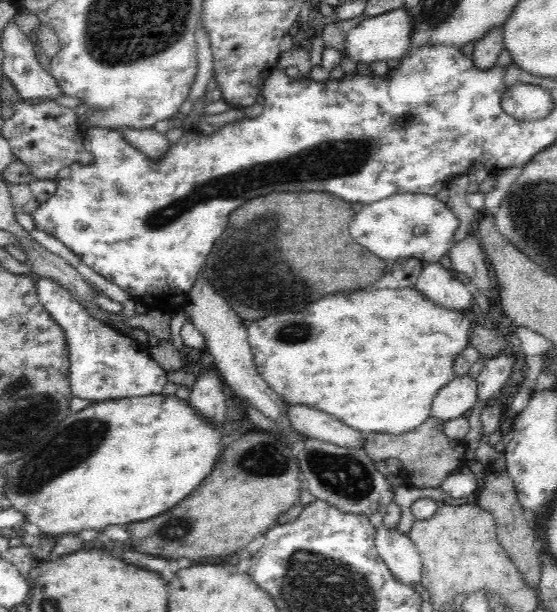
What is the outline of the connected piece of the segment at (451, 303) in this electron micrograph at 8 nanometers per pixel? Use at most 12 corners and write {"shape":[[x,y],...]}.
{"shape":[[439,262],[423,265],[414,288],[444,309],[472,306],[468,285]]}

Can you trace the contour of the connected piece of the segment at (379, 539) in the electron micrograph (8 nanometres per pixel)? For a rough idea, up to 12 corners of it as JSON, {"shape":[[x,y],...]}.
{"shape":[[375,529],[381,559],[402,584],[420,584],[421,559],[408,534]]}

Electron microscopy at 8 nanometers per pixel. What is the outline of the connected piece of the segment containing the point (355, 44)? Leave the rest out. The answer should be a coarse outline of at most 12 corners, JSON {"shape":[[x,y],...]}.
{"shape":[[404,6],[366,17],[346,36],[357,62],[401,58],[410,48]]}

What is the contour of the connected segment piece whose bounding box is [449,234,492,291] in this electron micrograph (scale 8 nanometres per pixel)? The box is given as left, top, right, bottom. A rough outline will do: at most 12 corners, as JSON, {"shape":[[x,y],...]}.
{"shape":[[467,234],[449,252],[451,268],[491,291],[485,255]]}

